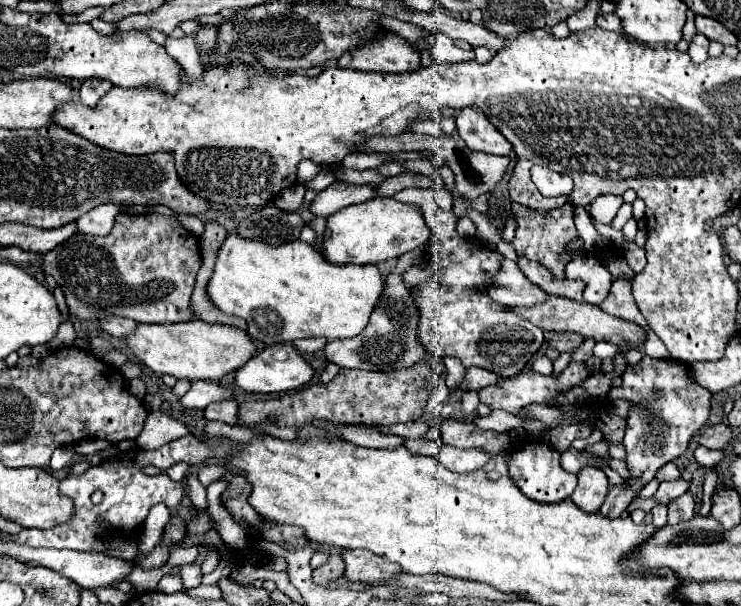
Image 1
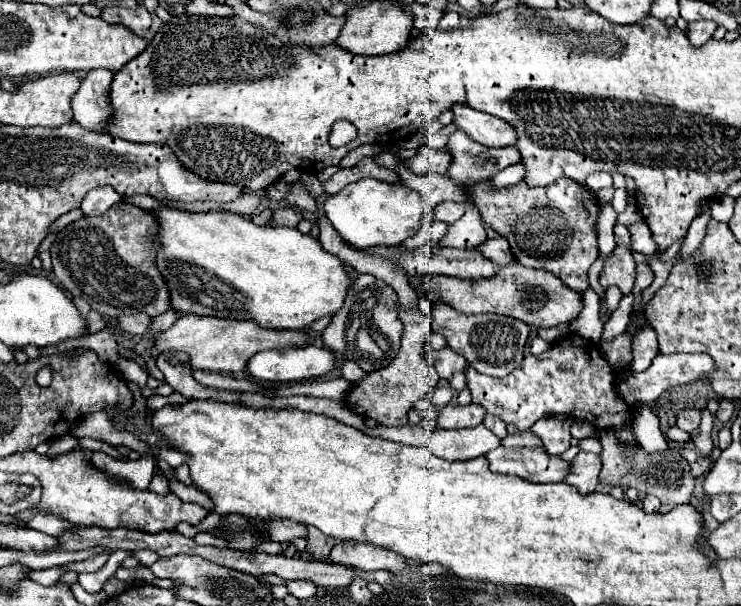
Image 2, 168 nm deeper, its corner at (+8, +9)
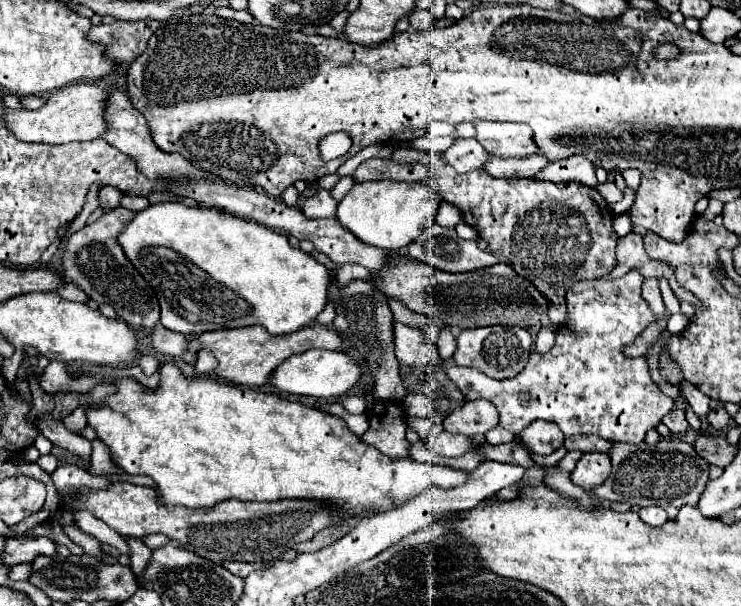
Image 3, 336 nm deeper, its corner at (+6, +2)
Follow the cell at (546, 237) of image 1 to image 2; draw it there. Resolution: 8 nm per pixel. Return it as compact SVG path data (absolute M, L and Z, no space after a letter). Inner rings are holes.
M560 178L550 186L528 186L522 180L500 190L492 190L490 180L460 184L472 196L482 222L508 240L518 264L548 270L576 292L588 288L588 268L598 258L596 220L600 214L600 204L590 188L570 178Z

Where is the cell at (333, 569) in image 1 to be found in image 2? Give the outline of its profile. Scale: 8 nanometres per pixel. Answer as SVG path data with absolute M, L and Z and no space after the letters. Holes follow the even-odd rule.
M308 526L308 536L306 536L306 540L308 540L308 546L306 546L306 550L308 552L312 552L312 556L314 556L314 560L326 560L328 556L330 556L330 550L336 546L336 538L332 538L332 536L324 536L318 528L312 528L312 526Z

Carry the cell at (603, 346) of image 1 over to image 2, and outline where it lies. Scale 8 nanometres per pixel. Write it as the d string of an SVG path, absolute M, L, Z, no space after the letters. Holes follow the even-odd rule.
M630 292L628 296L624 296L624 300L620 302L620 308L612 314L610 322L604 324L604 334L602 338L614 338L618 334L622 334L630 322L630 312L632 312L632 302L634 302L634 294Z

